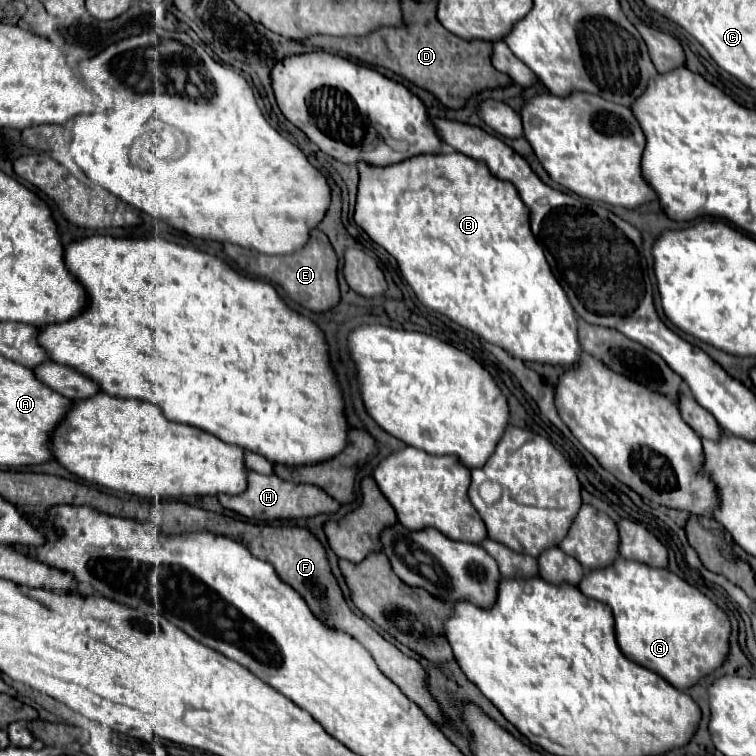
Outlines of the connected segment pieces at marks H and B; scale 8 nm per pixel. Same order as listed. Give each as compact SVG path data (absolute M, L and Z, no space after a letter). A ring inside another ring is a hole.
M247 470L247 490L241 494L215 494L219 504L227 510L233 510L245 518L257 518L257 520L275 520L275 518L307 518L315 516L319 512L335 512L339 508L339 502L329 498L319 486L311 484L293 484L287 480L281 480L275 474L259 474L255 470Z
M453 152L453 154L421 154L421 156L413 156L405 162L393 164L393 166L385 166L385 168L375 168L369 164L361 164L359 166L359 192L357 192L357 204L355 204L355 222L369 234L369 238L373 242L377 242L379 246L383 246L391 256L395 256L399 270L403 274L403 278L407 280L407 284L413 288L415 296L419 298L419 302L439 314L445 314L447 318L451 318L453 322L457 322L459 326L471 330L473 334L481 336L483 340L501 346L503 350L509 352L509 356L519 358L523 362L531 360L531 362L539 362L539 364L551 364L551 366L561 366L565 370L571 370L575 366L579 366L581 362L581 344L579 344L579 336L577 336L577 314L573 310L573 306L569 306L569 300L565 298L565 290L559 286L559 282L555 280L545 254L541 250L541 246L535 242L531 228L529 228L529 210L525 208L523 200L519 198L515 186L511 182L499 180L495 178L489 168L483 162L477 162L465 154Z

